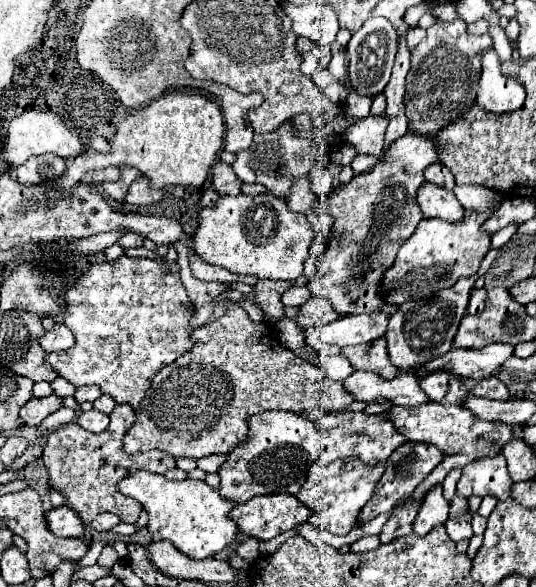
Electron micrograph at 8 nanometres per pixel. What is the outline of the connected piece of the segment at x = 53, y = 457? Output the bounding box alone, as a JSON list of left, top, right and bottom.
[42,404,176,524]

